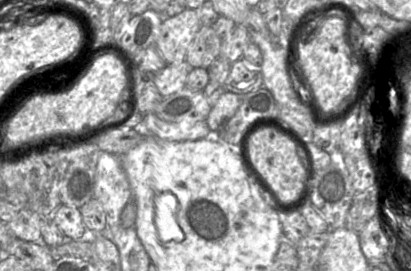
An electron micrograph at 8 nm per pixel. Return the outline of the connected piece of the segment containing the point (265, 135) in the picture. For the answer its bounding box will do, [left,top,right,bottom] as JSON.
[248,124,306,202]

